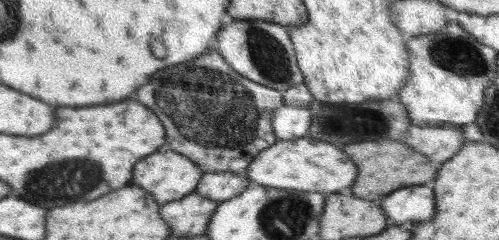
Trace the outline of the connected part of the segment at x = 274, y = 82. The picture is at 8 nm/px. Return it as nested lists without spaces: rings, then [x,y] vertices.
[[[260,19],[228,21],[216,35],[215,49],[229,66],[252,82],[262,83],[280,92],[303,84],[305,77],[297,65],[288,27]]]

